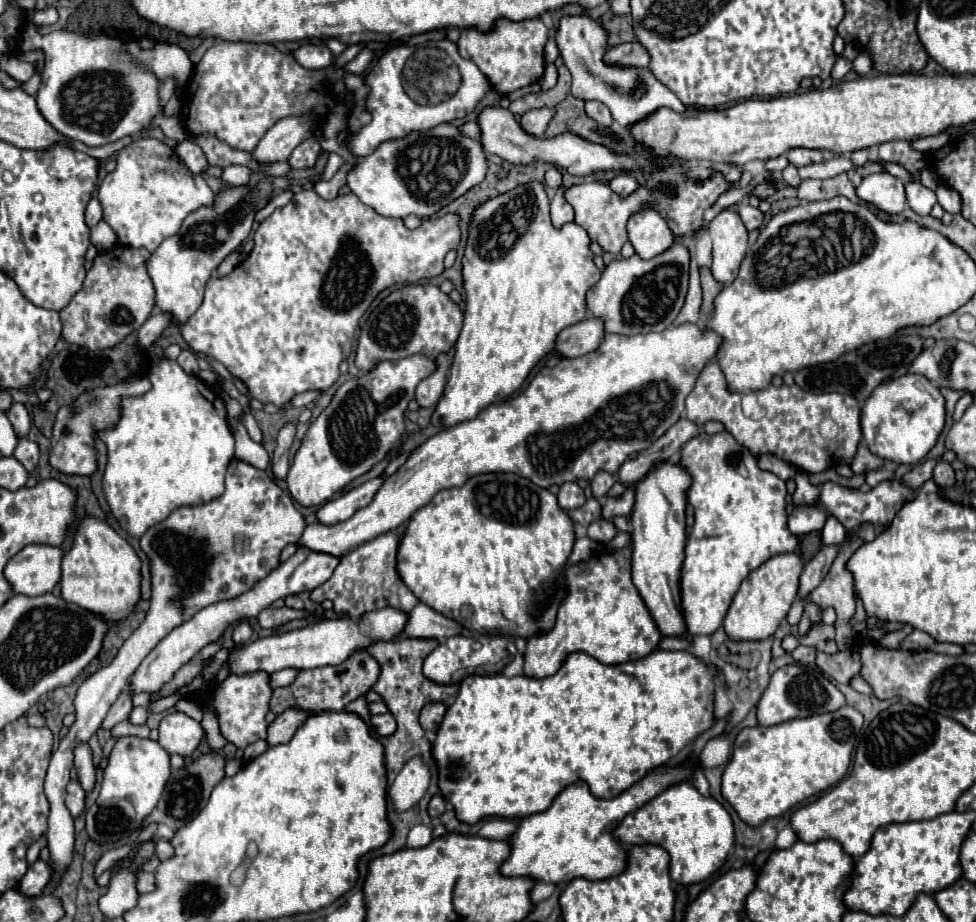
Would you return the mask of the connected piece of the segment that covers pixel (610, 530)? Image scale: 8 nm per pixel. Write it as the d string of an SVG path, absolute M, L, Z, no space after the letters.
M600 518L600 520L596 520L596 522L592 522L590 526L588 526L588 536L592 538L592 540L596 540L596 542L610 542L614 536L618 534L618 530L616 530L616 526L612 524L612 520L604 520L604 518Z

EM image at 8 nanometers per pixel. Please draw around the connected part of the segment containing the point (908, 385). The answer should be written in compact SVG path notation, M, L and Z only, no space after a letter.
M904 374L896 380L886 380L882 382L876 390L874 396L870 396L870 400L866 400L864 408L862 408L862 438L866 442L866 446L870 448L872 454L884 458L884 460L892 460L896 464L918 464L936 444L942 428L946 422L946 400L940 394L940 390L936 386L930 384L930 380L926 380L924 376L910 376Z

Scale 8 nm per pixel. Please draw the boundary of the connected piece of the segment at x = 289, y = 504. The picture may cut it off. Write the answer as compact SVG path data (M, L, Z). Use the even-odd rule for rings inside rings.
M234 458L226 472L226 490L222 496L200 506L182 506L174 510L166 520L152 526L140 538L140 548L150 560L152 576L148 616L124 642L112 664L88 676L78 688L74 698L76 722L62 738L48 766L44 788L50 802L46 838L52 876L46 892L60 884L74 858L74 818L64 804L66 784L70 782L70 770L74 764L72 748L78 742L88 742L90 736L100 728L110 706L128 686L130 676L164 636L168 636L180 624L188 622L208 604L234 598L246 592L250 584L262 580L262 576L268 576L274 568L278 568L282 548L290 542L298 542L304 526L306 522L302 524L302 514L296 510L290 494L284 488L280 488L264 470Z

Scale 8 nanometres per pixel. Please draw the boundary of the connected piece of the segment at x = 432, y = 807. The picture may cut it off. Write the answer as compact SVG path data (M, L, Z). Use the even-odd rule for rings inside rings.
M440 794L432 796L432 800L430 800L430 804L428 804L428 814L430 814L430 816L440 816L444 810L446 810L444 798L442 798Z

